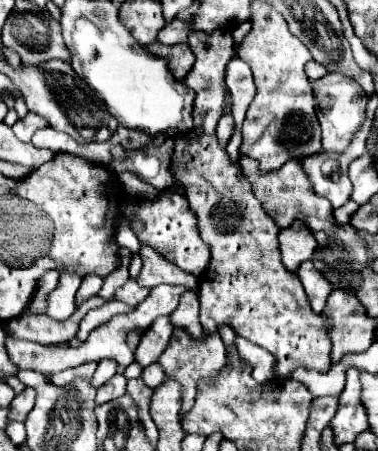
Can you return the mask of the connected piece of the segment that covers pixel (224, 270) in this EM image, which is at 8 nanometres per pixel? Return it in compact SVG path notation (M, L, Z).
M217 30L213 34L193 32L189 34L189 46L193 48L193 54L195 54L195 66L183 82L191 90L195 90L192 112L195 127L183 138L175 140L171 170L177 178L177 184L181 184L181 188L185 190L191 210L195 212L199 220L199 232L201 232L203 242L209 242L211 252L213 252L211 264L199 282L201 326L207 334L211 334L211 332L217 332L219 324L229 324L239 336L269 350L277 358L279 378L287 378L295 368L301 368L301 366L307 370L317 368L319 372L329 372L331 340L327 332L333 324L329 318L317 316L309 308L309 300L305 296L305 290L301 288L299 276L289 272L285 264L281 262L281 252L279 252L279 242L277 242L279 226L273 222L269 214L265 214L259 200L251 192L251 184L241 174L239 164L231 164L227 152L219 146L219 140L215 134L217 122L225 112L225 98L227 98L225 66L229 64L229 60L235 58L235 52L237 52L233 36L229 30Z

